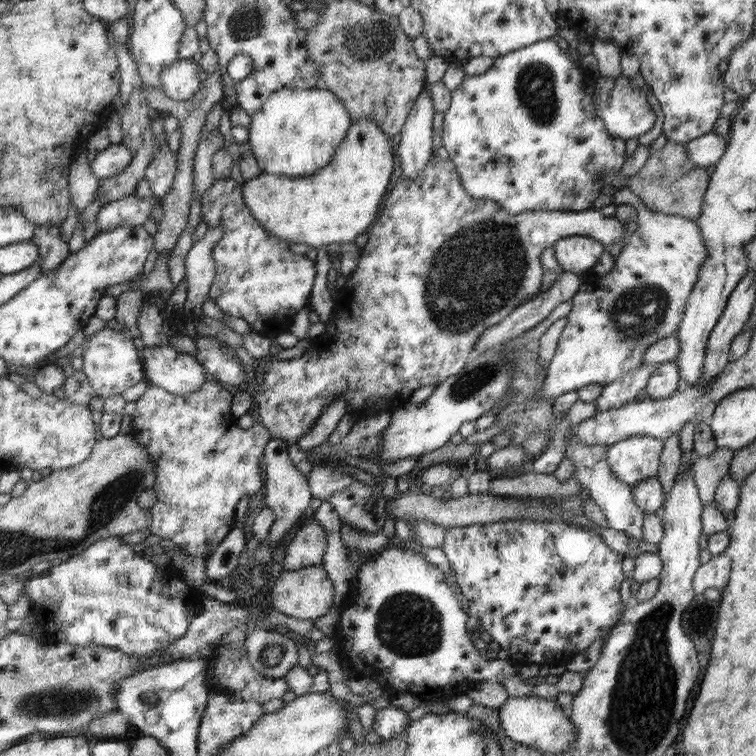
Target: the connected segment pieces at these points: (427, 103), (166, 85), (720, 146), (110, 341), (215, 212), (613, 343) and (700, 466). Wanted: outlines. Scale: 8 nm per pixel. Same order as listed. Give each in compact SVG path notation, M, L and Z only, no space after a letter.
M424 88L423 95L416 100L410 117L404 123L397 143L396 153L401 166L399 175L402 177L414 179L430 161L434 146L432 119L435 112L429 88Z
M180 59L161 73L161 90L175 101L191 99L201 88L201 72L193 59Z
M708 133L690 141L687 146L689 157L701 167L714 166L726 153L728 140L718 133Z
M104 327L96 333L85 338L81 345L82 350L82 372L88 377L93 388L93 394L105 399L112 395L120 395L127 388L144 380L144 366L140 359L139 343L134 339L128 339L124 334Z
M233 179L214 180L202 197L201 221L209 228L222 228L222 237L212 248L216 276L212 279L209 298L226 315L246 320L251 330L272 338L289 332L294 315L308 304L314 262L306 254L292 252L288 241L271 235L252 216L244 204L243 184Z
M625 183L616 188L615 194L619 198L613 197L613 200L622 199L638 210L638 228L628 236L610 272L600 277L596 277L592 270L584 273L585 280L578 293L572 297L572 309L566 316L567 324L560 335L556 353L546 369L544 386L540 387L538 398L542 400L556 399L564 392L578 390L587 384L612 384L614 380L644 365L644 352L652 344L676 335L686 314L688 298L699 280L700 270L703 270L708 260L708 246L704 244L703 233L696 221L646 208Z
M730 449L714 450L710 456L699 456L696 454L692 457L692 475L699 488L701 500L704 504L711 504L715 501L716 492L719 489L719 483L727 475L731 468L734 451Z

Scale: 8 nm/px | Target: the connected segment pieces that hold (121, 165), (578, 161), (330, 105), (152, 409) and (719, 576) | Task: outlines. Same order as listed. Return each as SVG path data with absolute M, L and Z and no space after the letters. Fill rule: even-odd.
M119 143L101 150L89 165L94 175L102 180L124 172L133 162L134 157L130 148Z
M553 39L496 57L485 74L466 75L452 92L440 134L464 188L473 197L495 200L516 215L532 210L592 210L592 202L602 194L604 178L619 174L626 162L623 138L610 136L602 117L596 115L592 86L592 80L584 80L581 66L574 64Z
M324 86L307 90L282 88L268 95L262 109L250 118L247 144L261 172L289 177L314 175L328 166L353 122L343 101Z
M204 381L200 389L186 395L176 395L168 392L165 388L160 388L149 383L148 390L136 400L136 411L132 415L132 430L130 435L148 448L151 455L152 464L156 466L156 493L155 506L149 510L151 513L151 534L160 536L162 539L170 540L184 548L184 553L193 556L207 558L218 543L222 542L234 528L234 514L236 514L236 504L244 496L252 497L258 490L262 490L262 476L260 476L260 458L263 458L264 447L271 439L271 433L264 426L253 426L248 430L242 430L238 420L230 412L230 402L232 392L228 392L220 382ZM184 438L200 438L198 444L196 440L190 440L190 448L186 448ZM202 442L212 444L218 442L218 448L214 452L208 452L208 446Z
M725 553L713 556L706 564L701 564L695 576L696 594L703 594L709 588L723 589L731 574L731 557Z

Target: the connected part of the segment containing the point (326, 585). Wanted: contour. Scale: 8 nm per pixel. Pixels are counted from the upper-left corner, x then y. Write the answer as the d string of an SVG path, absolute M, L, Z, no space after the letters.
M322 566L305 567L296 571L278 571L269 585L271 603L274 609L292 618L314 620L328 614L334 604L332 580Z

